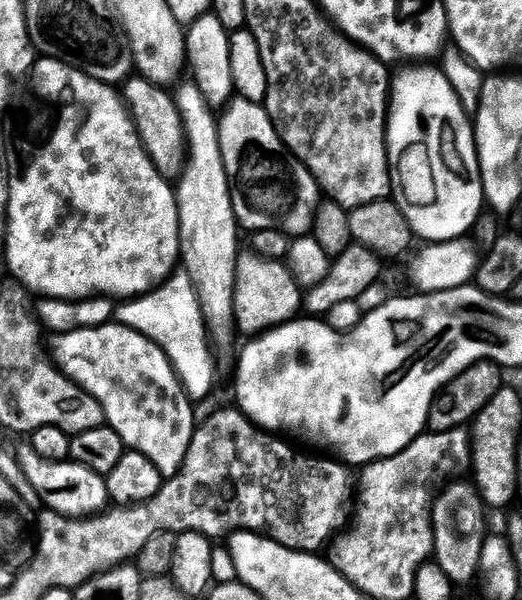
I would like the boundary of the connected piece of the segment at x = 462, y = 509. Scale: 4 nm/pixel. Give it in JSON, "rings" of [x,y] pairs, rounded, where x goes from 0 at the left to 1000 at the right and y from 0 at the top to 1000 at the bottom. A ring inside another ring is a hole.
{"rings":[[[875,803],[870,810],[860,810],[845,823],[845,832],[835,832],[830,852],[830,915],[833,918],[833,935],[839,943],[856,953],[856,960],[870,973],[887,968],[898,970],[906,963],[906,955],[914,957],[921,940],[921,923],[927,920],[933,887],[929,887],[929,855],[933,845],[929,835],[921,832],[921,818],[912,808],[891,803]]]}

